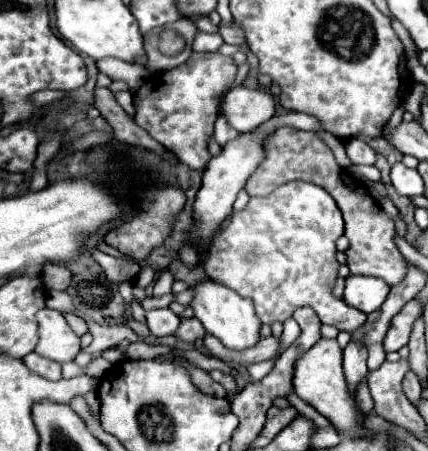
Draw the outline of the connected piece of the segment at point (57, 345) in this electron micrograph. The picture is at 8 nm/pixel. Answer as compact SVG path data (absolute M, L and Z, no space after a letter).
M43 308L37 312L35 318L39 324L39 342L35 346L35 352L39 356L63 364L79 354L79 336L69 328L61 312Z

